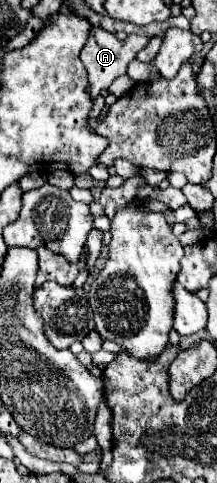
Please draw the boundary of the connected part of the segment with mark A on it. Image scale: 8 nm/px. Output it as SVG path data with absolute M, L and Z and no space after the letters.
M94 26L86 46L82 48L82 62L88 72L90 82L90 96L100 96L112 80L126 74L128 64L136 58L136 54L148 44L150 38L130 34L124 42L120 42L114 34Z

